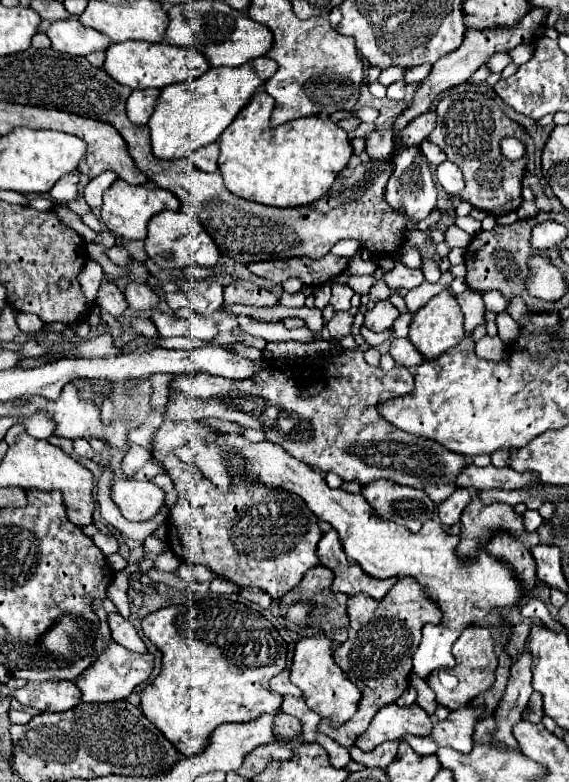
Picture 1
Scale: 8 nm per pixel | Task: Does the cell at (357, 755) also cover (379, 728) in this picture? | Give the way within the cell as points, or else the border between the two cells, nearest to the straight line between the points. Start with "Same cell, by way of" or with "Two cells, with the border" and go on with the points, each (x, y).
Two cells, with the border (354, 746), (368, 752), (386, 742), (401, 742)

